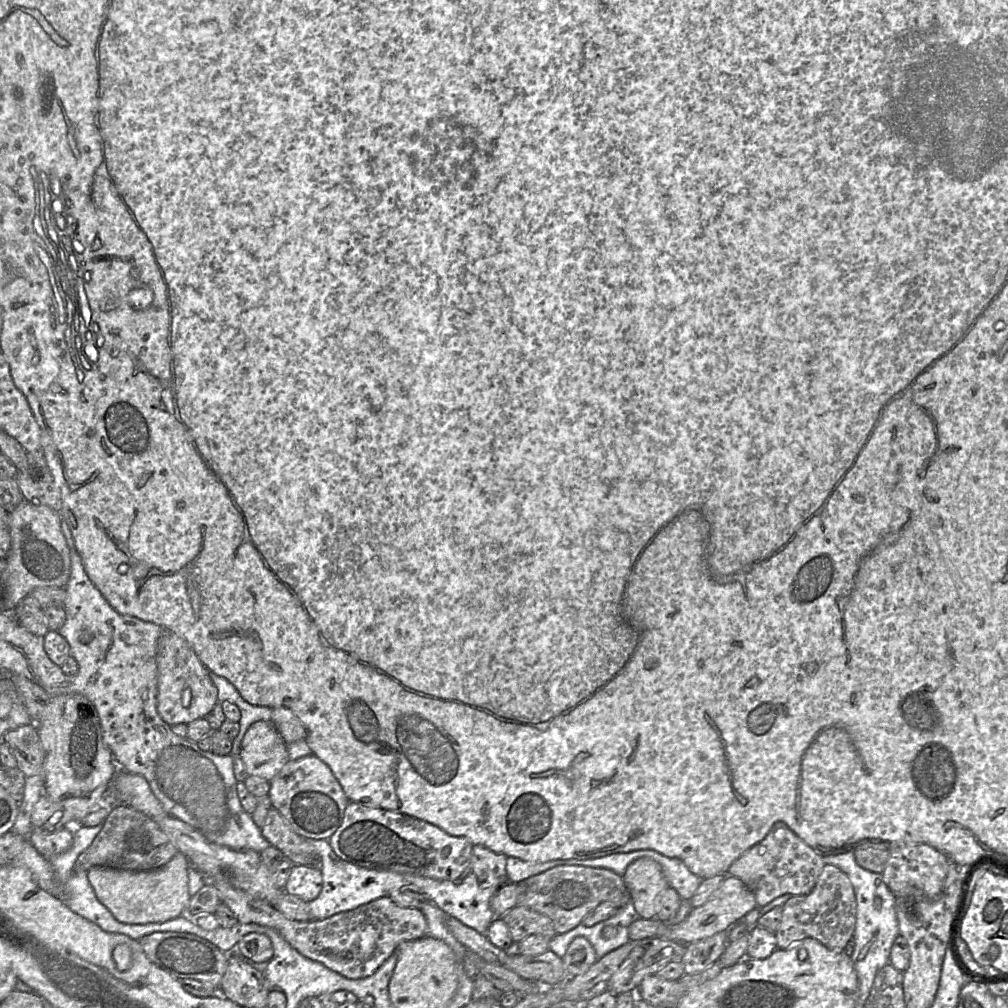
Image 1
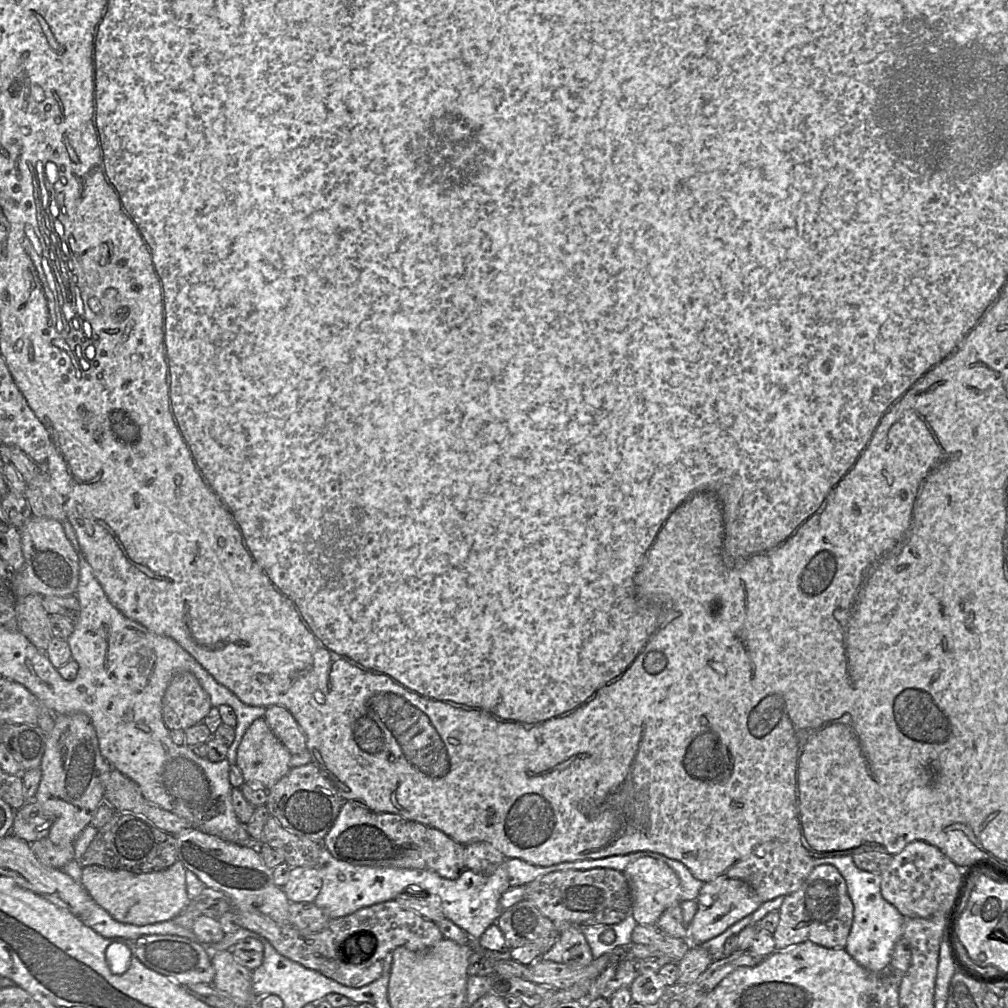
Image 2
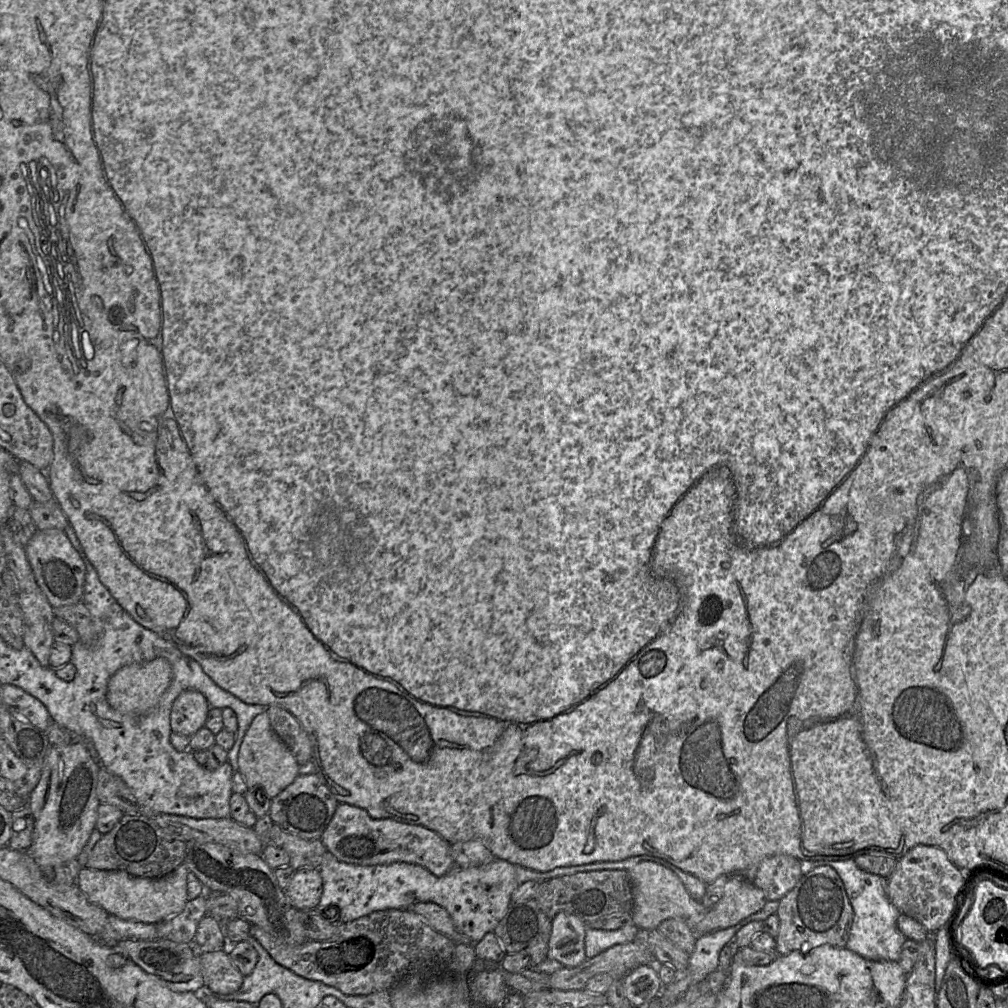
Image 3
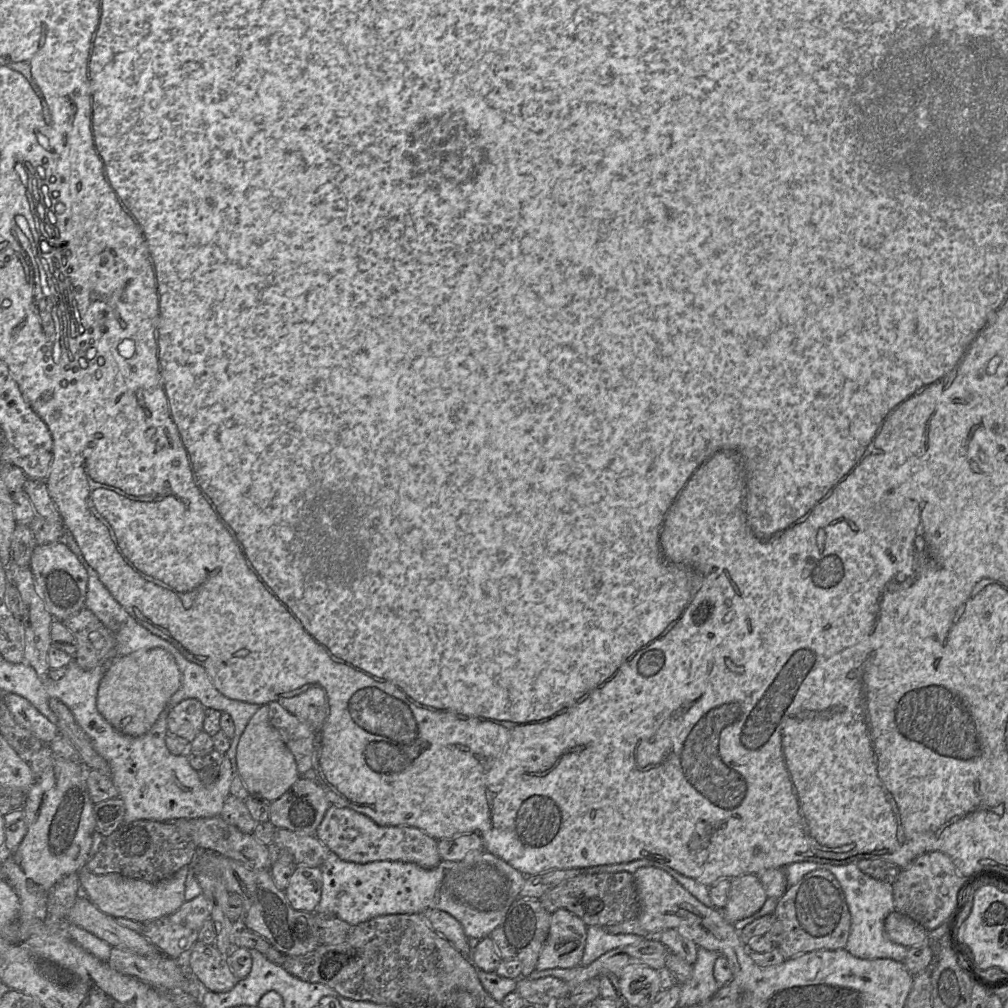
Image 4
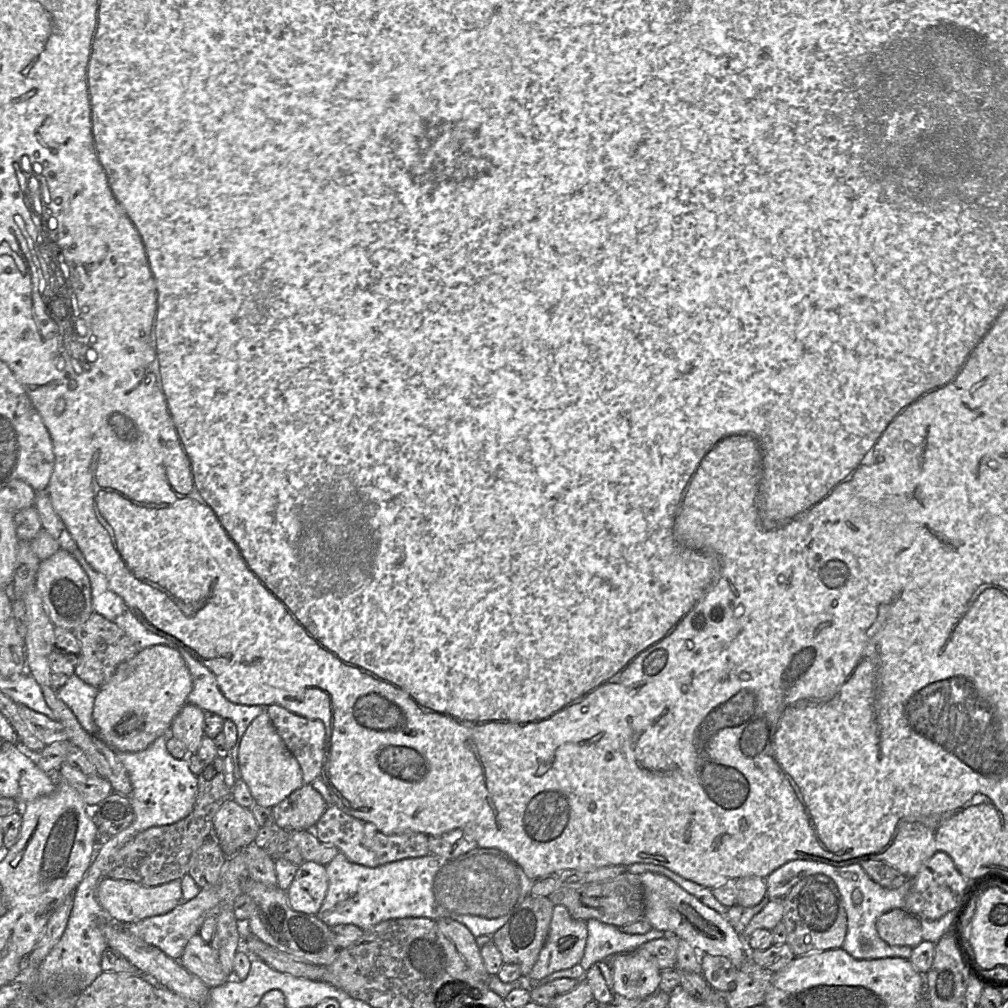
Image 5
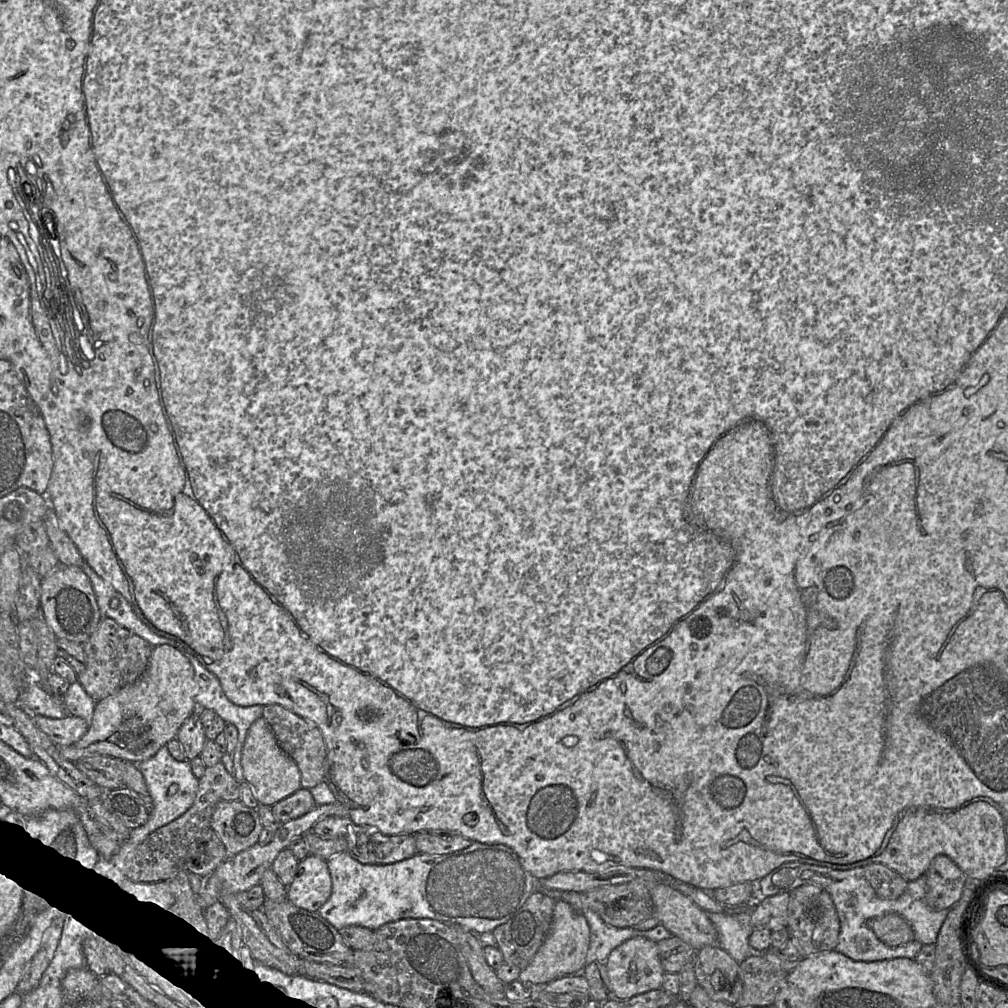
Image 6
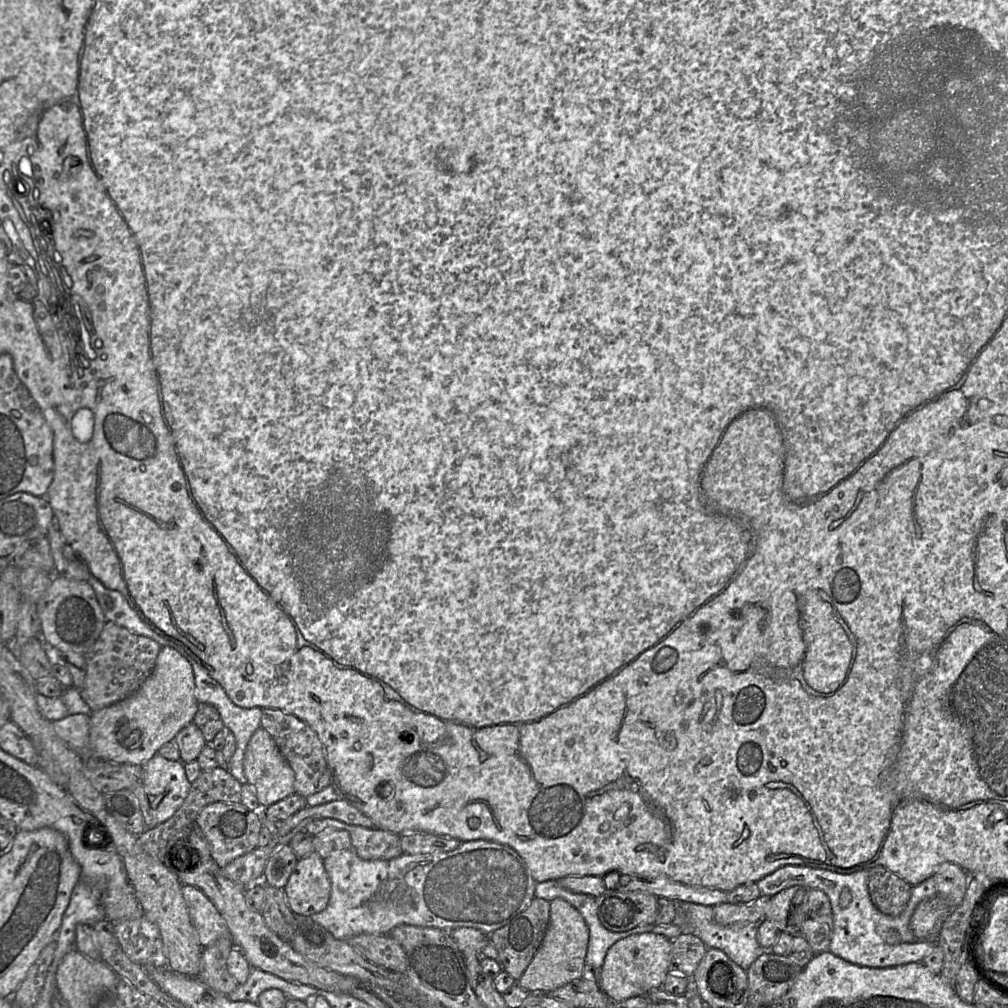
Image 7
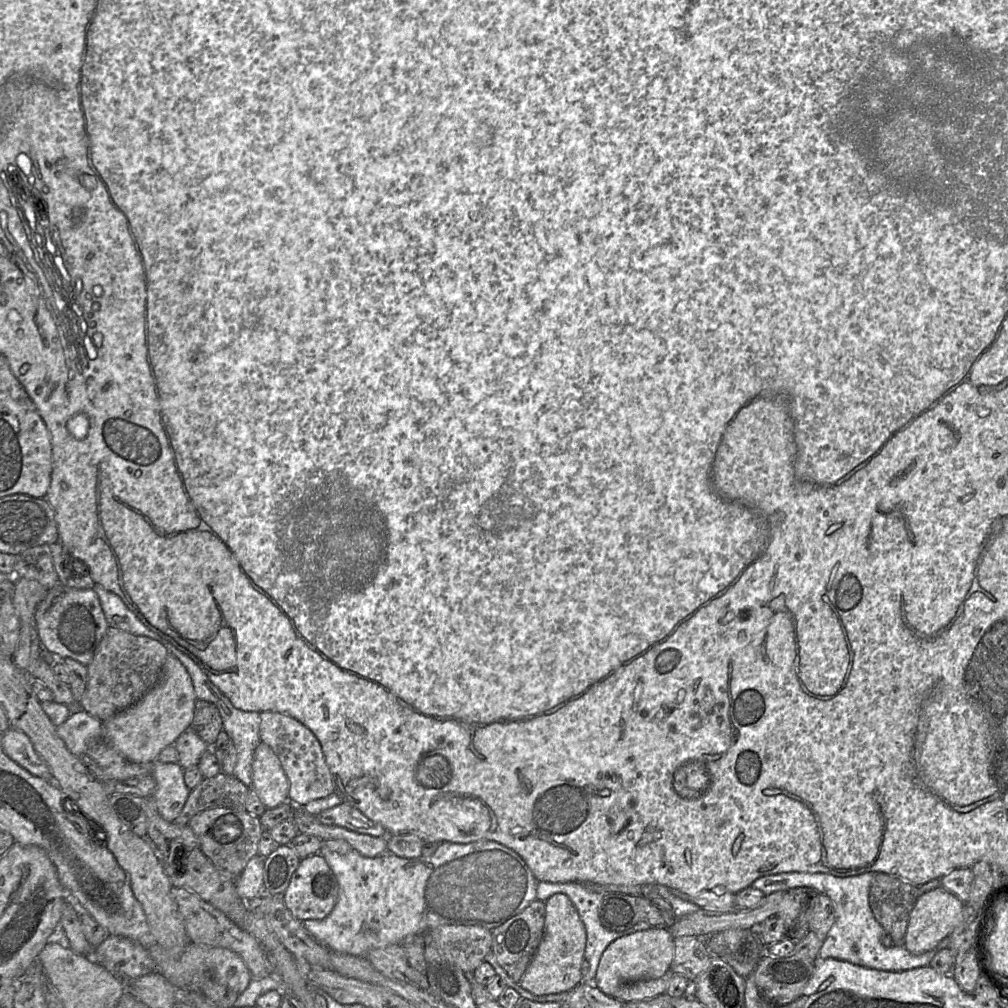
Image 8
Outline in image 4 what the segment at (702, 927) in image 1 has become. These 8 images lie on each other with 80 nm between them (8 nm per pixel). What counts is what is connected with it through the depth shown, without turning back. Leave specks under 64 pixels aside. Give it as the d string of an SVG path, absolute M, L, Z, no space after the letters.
M743 874L731 878L727 902L719 911L728 923L734 925L757 912L767 897L760 879L755 874Z

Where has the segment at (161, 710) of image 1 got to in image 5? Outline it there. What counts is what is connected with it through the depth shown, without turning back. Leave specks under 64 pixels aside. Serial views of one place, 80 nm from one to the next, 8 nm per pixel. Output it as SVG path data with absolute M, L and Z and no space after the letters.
M186 703L170 726L170 735L179 741L188 754L197 752L204 734L204 711Z

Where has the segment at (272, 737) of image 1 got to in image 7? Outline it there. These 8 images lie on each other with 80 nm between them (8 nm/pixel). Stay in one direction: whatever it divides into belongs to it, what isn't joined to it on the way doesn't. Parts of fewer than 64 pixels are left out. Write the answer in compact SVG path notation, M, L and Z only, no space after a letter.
M259 727L253 733L247 744L243 768L247 784L253 786L262 810L295 793L295 773L263 727Z

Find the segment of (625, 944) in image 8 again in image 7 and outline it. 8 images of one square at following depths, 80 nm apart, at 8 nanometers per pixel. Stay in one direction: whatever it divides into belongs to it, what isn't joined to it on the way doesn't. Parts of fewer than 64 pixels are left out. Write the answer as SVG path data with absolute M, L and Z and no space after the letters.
M645 932L633 934L614 943L601 967L599 986L613 1002L635 996L645 996L653 990L663 988L669 973L672 941L661 934Z

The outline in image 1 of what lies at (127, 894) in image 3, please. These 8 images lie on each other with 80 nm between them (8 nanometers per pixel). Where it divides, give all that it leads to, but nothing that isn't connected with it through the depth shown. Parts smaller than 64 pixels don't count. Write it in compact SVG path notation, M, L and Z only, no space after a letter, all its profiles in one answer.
M179 851L165 865L145 871L129 871L108 866L92 866L88 881L97 899L119 921L125 924L165 922L185 914L188 893L187 858Z

